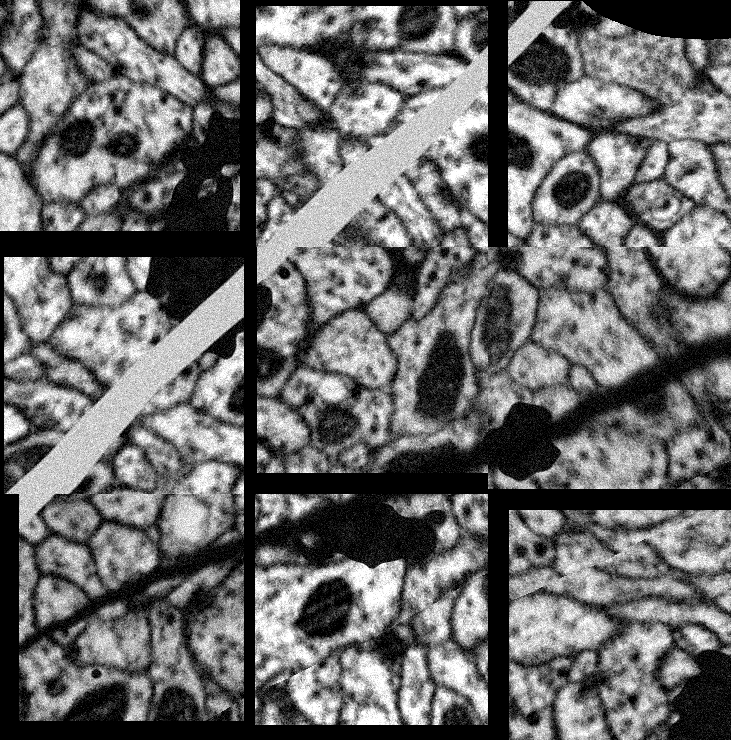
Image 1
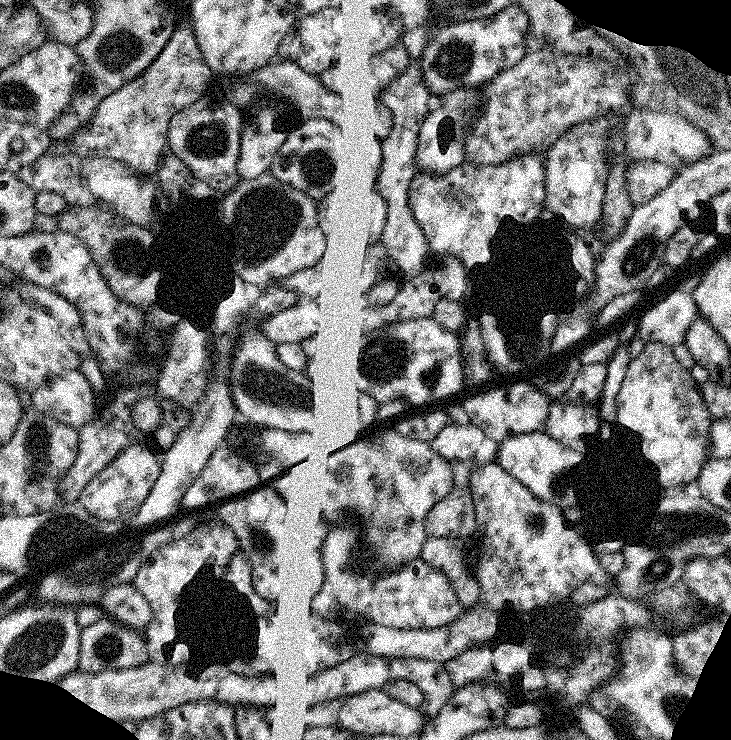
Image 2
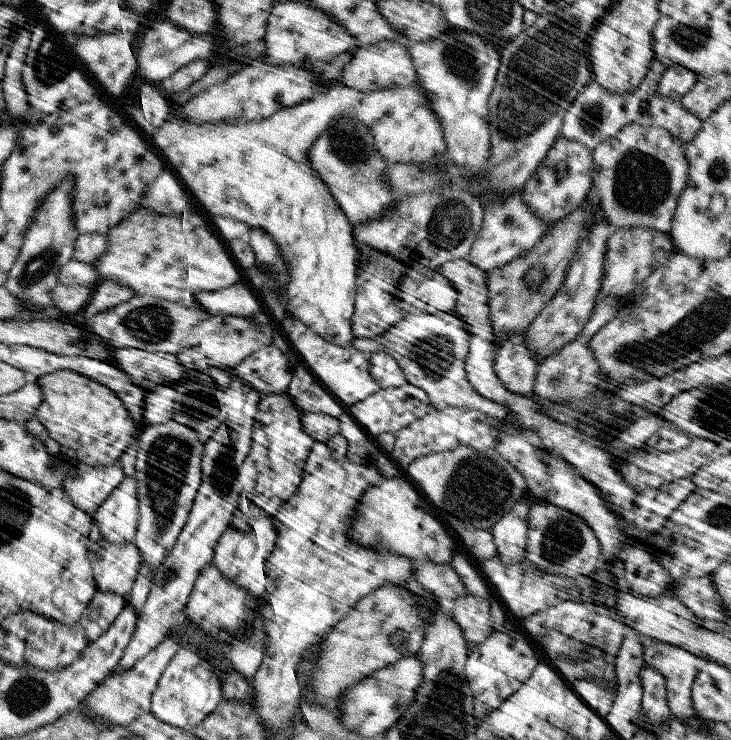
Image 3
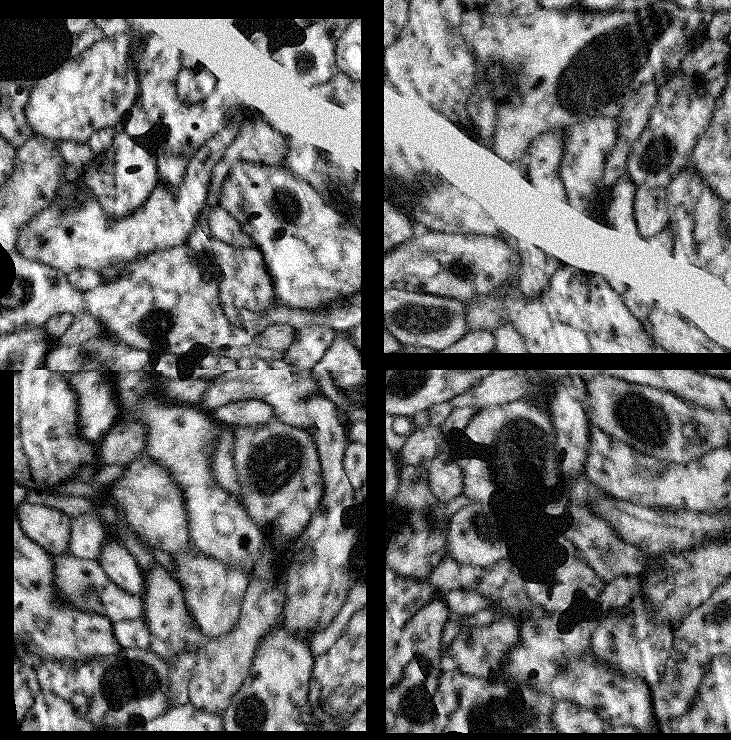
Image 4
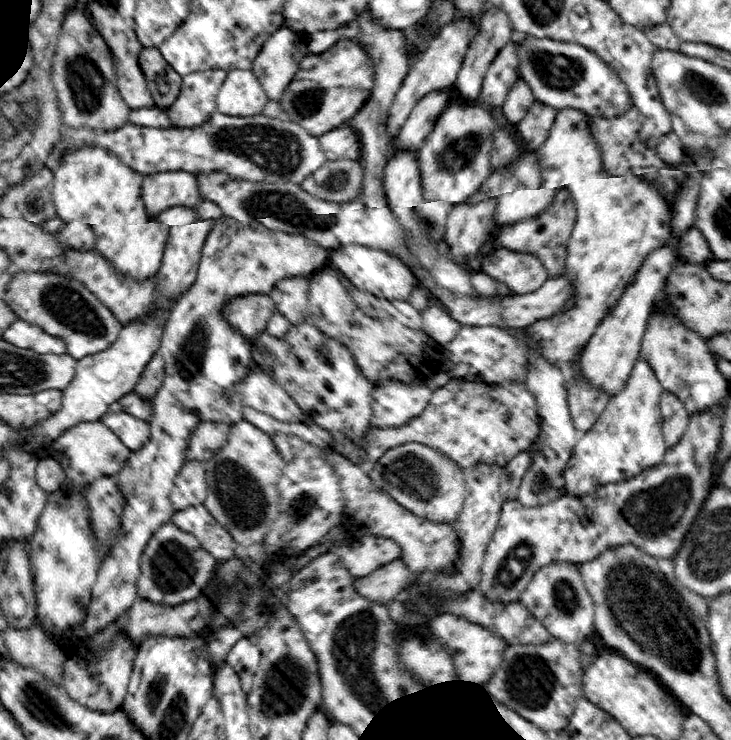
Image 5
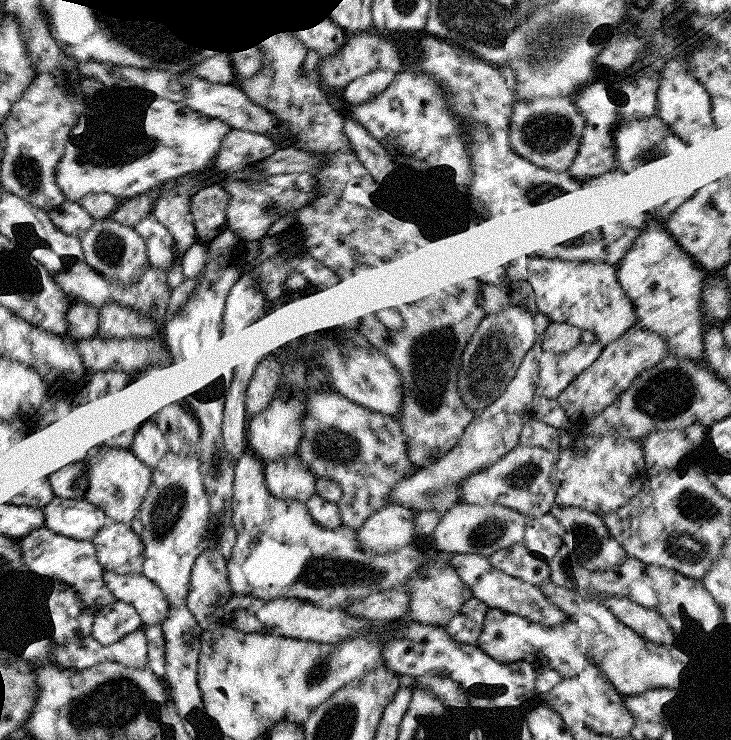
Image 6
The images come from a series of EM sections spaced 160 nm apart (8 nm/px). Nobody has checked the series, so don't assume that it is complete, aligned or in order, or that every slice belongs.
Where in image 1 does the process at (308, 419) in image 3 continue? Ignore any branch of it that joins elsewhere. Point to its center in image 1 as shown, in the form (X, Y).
(310, 467)

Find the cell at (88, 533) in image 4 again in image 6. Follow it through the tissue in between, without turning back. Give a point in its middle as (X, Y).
(77, 519)

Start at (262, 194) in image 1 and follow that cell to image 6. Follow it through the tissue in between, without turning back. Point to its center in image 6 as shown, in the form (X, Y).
(255, 205)

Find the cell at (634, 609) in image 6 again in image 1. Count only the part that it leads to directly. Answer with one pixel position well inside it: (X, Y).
(696, 639)

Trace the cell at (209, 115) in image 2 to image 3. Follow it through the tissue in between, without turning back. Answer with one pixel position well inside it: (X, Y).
(560, 543)

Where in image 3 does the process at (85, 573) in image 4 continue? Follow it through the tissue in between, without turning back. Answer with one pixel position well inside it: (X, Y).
(116, 569)

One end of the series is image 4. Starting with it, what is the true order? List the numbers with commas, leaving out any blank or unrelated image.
4, 2, 3, 5, 6, 1

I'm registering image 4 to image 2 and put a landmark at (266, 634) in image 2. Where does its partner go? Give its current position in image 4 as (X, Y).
(319, 51)

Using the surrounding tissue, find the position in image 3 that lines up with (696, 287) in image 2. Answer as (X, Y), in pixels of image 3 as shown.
(80, 527)

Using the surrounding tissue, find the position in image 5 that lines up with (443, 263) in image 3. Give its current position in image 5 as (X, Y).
(509, 482)

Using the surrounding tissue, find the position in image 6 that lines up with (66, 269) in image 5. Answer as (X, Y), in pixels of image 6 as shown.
(303, 739)

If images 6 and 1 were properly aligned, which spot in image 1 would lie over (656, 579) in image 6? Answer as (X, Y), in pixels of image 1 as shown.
(702, 588)

